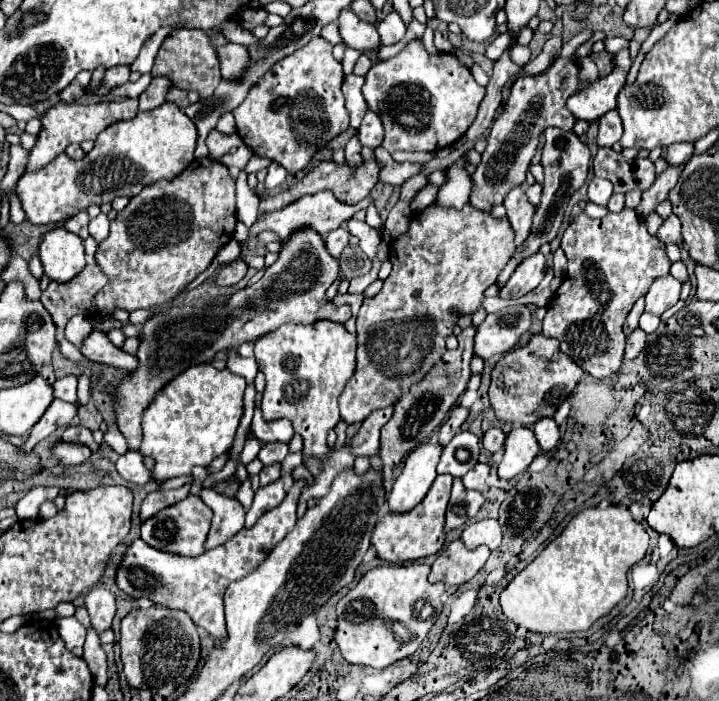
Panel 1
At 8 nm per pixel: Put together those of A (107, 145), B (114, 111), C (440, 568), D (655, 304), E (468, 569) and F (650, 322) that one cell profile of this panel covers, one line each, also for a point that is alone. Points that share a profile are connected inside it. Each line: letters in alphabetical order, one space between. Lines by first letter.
A
B
C E
D
F

